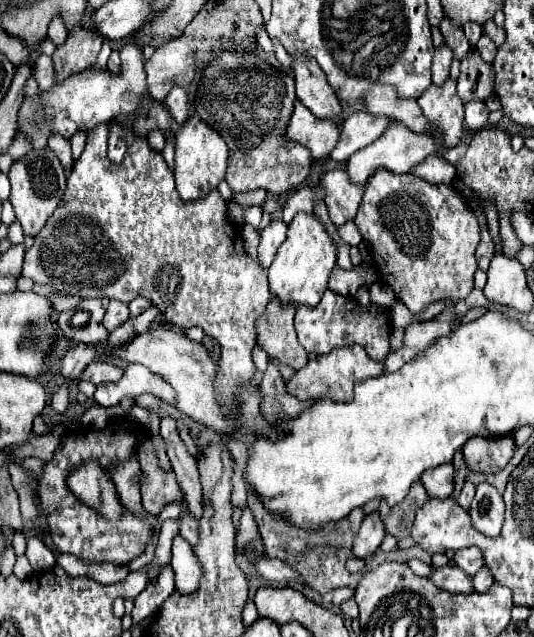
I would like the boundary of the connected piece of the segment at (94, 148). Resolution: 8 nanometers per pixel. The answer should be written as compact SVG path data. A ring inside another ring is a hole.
M107 123L87 133L85 151L73 163L59 207L45 223L43 231L35 235L33 247L25 251L21 275L35 283L53 285L63 295L79 295L83 299L109 297L129 303L133 297L143 295L167 315L167 321L183 329L193 325L201 327L205 335L221 345L215 397L221 413L233 423L237 419L241 389L251 383L257 371L251 349L257 343L255 319L265 311L271 299L267 271L245 253L239 229L227 221L227 203L219 191L211 191L201 201L183 201L177 195L173 171L167 167L163 155L151 151L147 139L135 137L129 127L125 127L125 139L125 163L117 165L107 159Z

